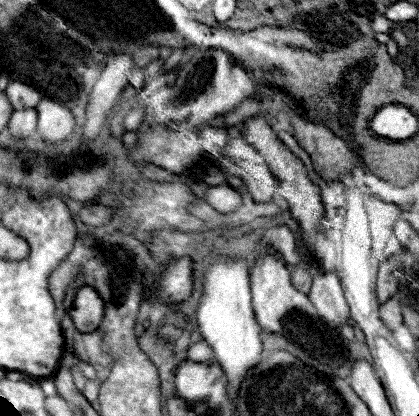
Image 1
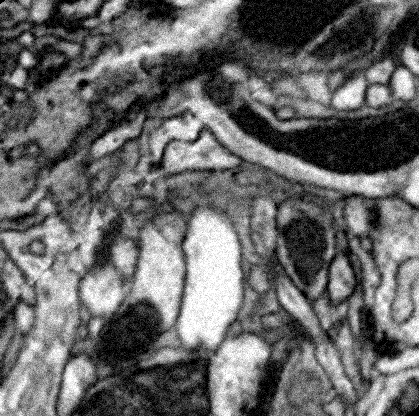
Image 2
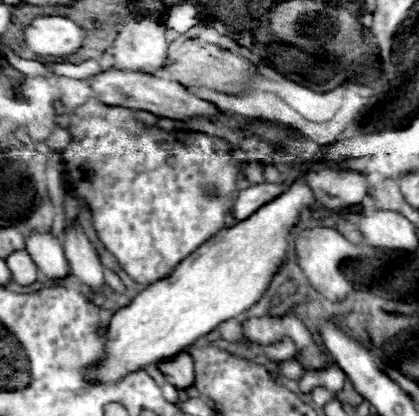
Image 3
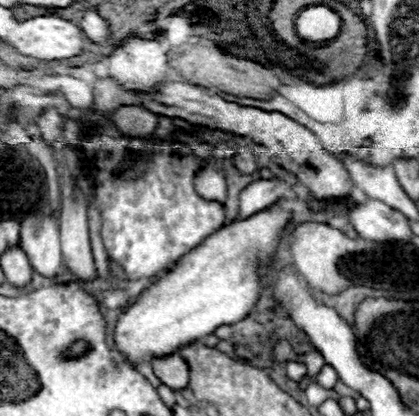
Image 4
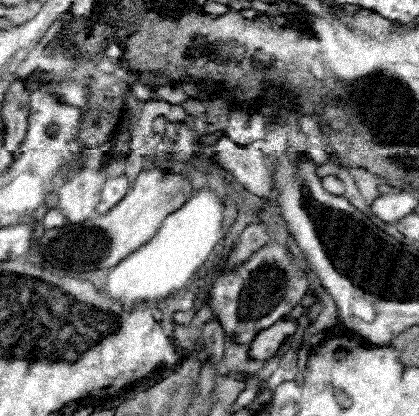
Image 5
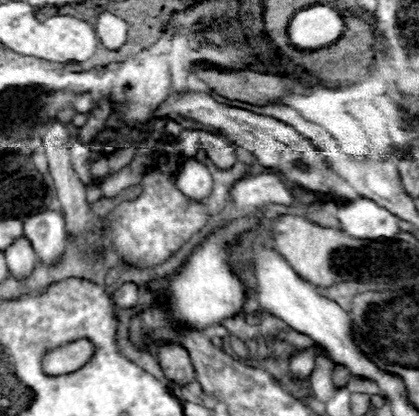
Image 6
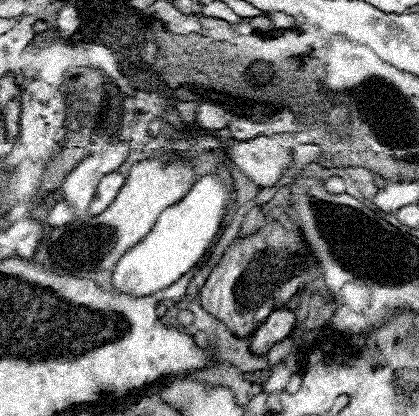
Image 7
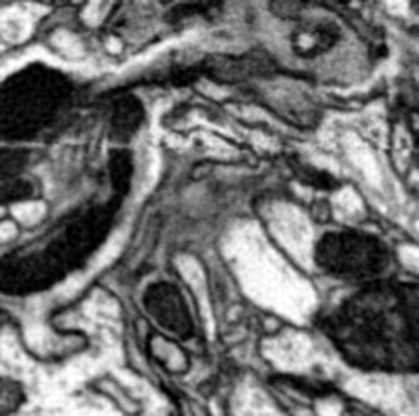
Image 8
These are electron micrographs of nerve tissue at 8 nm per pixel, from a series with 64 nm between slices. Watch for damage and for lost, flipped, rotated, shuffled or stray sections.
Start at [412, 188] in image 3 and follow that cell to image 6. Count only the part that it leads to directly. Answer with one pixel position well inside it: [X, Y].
[412, 179]

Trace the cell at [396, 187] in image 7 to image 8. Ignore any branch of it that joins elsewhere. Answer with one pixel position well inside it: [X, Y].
[28, 213]

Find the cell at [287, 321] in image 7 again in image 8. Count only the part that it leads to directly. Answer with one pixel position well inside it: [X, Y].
[175, 361]

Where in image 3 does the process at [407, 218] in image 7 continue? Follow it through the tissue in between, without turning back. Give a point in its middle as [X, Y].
[24, 272]

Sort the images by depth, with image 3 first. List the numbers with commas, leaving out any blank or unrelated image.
3, 4, 6, 1, 8, 2, 5, 7

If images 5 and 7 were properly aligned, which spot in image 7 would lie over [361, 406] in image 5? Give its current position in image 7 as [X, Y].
[352, 403]

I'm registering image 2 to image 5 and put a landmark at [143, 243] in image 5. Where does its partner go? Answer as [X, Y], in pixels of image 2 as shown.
[182, 278]

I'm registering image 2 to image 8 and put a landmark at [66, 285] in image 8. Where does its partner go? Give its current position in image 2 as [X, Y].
[369, 177]

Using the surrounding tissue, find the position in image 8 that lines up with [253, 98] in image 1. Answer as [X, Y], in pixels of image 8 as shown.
[183, 90]

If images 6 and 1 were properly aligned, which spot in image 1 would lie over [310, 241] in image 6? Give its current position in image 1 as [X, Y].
[281, 296]

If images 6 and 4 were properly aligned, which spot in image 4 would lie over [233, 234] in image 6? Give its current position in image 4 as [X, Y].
[241, 238]

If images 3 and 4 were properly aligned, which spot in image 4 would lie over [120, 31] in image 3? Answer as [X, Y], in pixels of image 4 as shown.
[113, 29]

